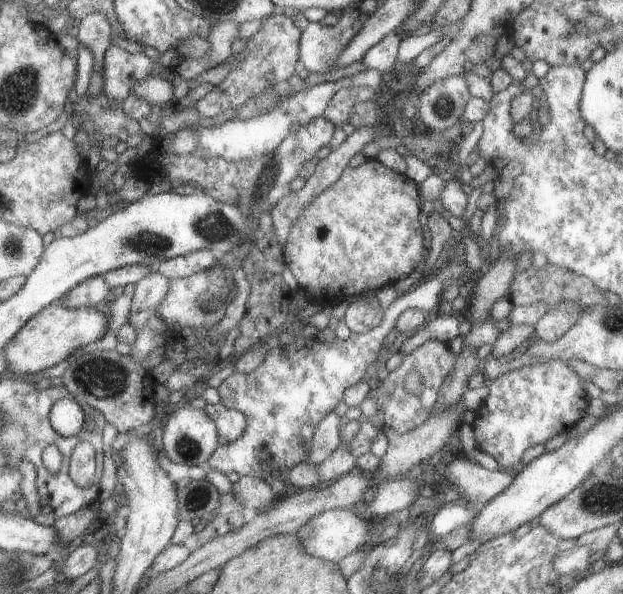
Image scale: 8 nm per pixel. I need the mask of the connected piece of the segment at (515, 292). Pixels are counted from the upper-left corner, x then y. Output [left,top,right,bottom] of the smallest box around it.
[507,262,607,309]

